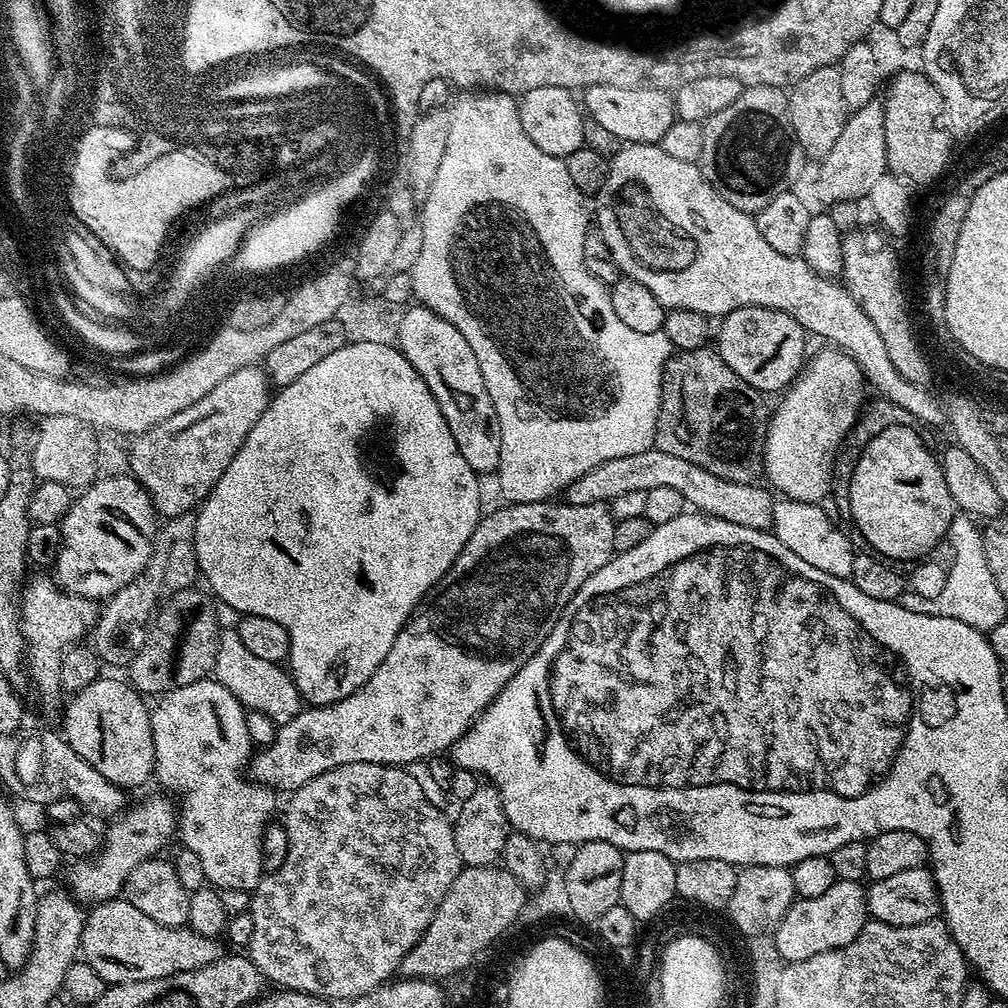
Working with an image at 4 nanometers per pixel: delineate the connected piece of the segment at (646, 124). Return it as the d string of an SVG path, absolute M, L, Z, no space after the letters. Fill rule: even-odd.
M595 84L590 86L583 96L582 104L591 123L593 120L602 131L617 136L620 142L630 144L660 142L678 116L673 97L663 88L627 88Z

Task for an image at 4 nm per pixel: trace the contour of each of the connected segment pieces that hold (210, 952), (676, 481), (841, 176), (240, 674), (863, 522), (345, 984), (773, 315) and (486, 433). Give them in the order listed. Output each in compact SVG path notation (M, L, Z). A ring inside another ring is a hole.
M126 898L107 900L95 905L85 917L83 934L80 939L83 959L109 985L124 984L127 981L148 981L154 978L170 977L186 970L205 968L210 962L220 959L224 954L219 939L200 935L188 927L172 928L149 918Z
M655 446L642 454L626 454L626 458L610 458L610 462L594 466L594 470L582 474L582 478L568 485L566 500L570 504L611 502L622 494L631 491L646 493L655 490L657 486L674 486L674 490L678 490L691 507L692 504L696 507L693 509L699 510L705 516L716 516L719 520L734 522L734 526L746 526L759 532L769 531L773 527L776 504L774 499L772 500L773 493L767 487L759 488L760 484L756 482L743 484L723 480L709 470L704 470L683 458L676 458Z
M874 98L866 106L855 109L845 119L844 128L831 145L836 147L836 196L854 201L859 201L860 196L867 197L874 182L888 172L883 103Z
M234 628L223 629L220 633L212 674L238 698L245 709L254 709L272 718L276 724L292 720L303 709L304 700L291 673L283 665L261 659L251 653Z
M895 424L882 430L865 448L860 449L855 457L850 479L846 484L848 490L847 511L852 512L852 520L858 531L864 535L869 549L875 550L889 561L919 561L927 557L936 543L943 541L952 525L954 505L952 496L946 486L943 463L924 445L916 428L907 428L905 424Z
M350 762L346 766L334 766L334 770L326 770L318 774L318 778L296 789L287 800L288 809L282 817L288 835L286 862L282 862L278 870L267 873L251 893L250 911L254 920L254 934L246 947L247 955L254 962L254 966L258 966L265 981L272 983L273 980L276 983L273 985L281 989L308 992L311 996L322 996L332 1002L354 1000L393 979L402 958L406 958L406 954L420 941L422 934L430 926L446 890L450 890L450 882L454 882L460 872L462 865L458 850L454 846L453 821L449 817L447 820L441 809L426 802L426 794L422 794L422 789L418 787L418 782L414 782L407 767L391 764Z
M739 308L719 321L716 351L744 382L762 394L779 393L799 375L806 355L804 327L790 314L773 308Z
M423 306L412 307L403 309L399 350L410 366L418 370L426 386L430 386L430 394L434 394L446 418L446 426L450 426L450 434L454 434L454 442L458 442L458 454L466 458L470 470L478 474L495 473L500 466L500 427L494 402L490 402L486 382L482 382L482 370L478 370L478 358L474 358L470 342L466 342L446 318Z

